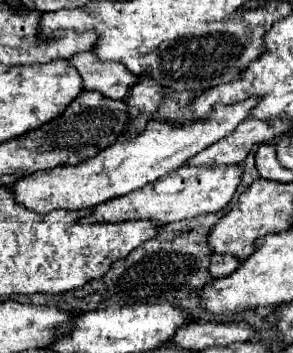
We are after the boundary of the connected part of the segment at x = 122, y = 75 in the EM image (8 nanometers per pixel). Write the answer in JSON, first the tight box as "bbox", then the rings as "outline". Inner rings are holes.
{"bbox":[68,52,136,100],"outline":[[[80,52],[68,60],[84,80],[84,90],[96,90],[112,100],[124,100],[136,76],[116,62],[100,62],[92,52]]]}

